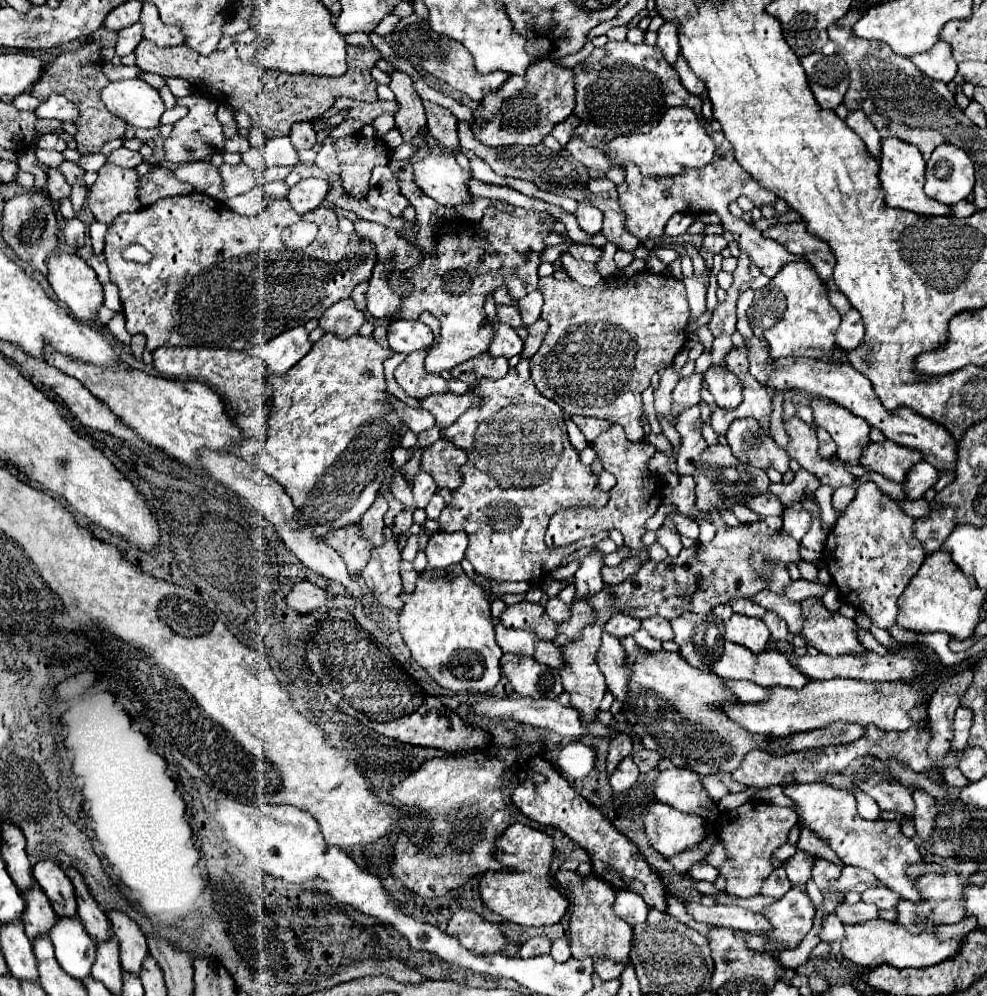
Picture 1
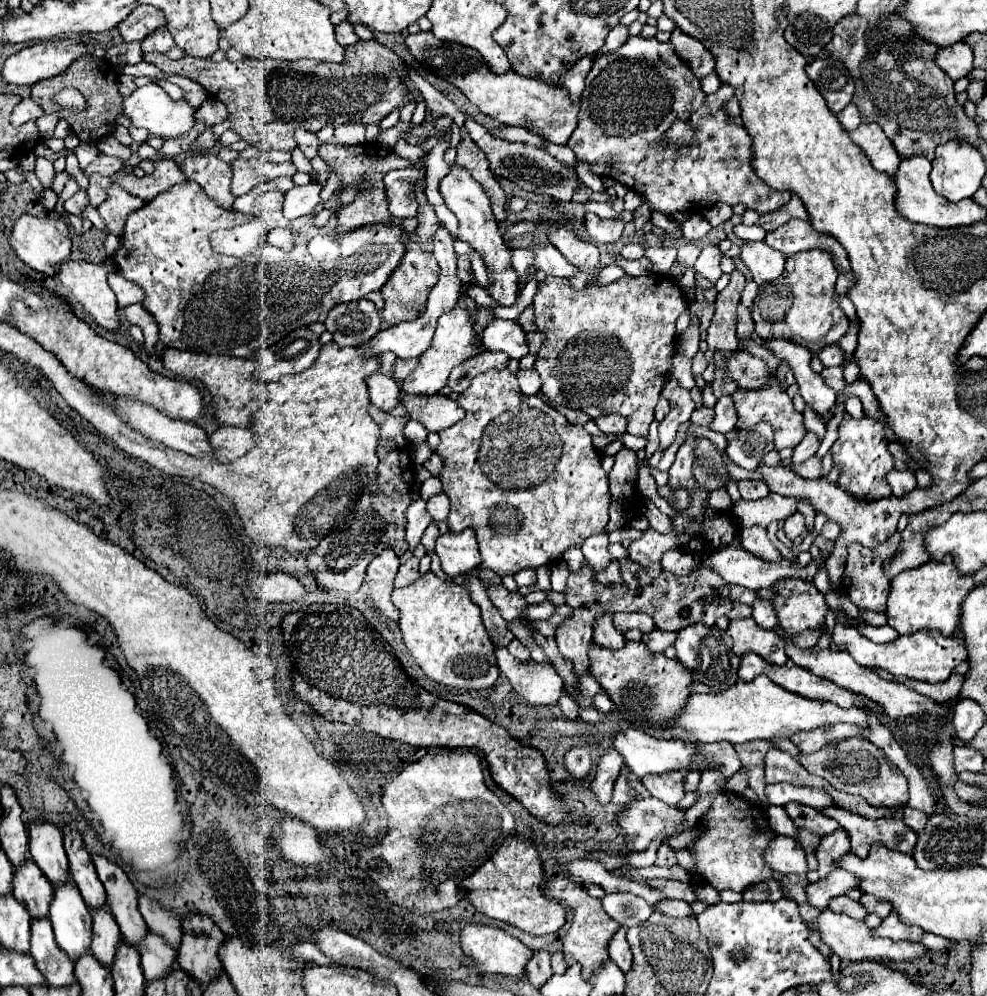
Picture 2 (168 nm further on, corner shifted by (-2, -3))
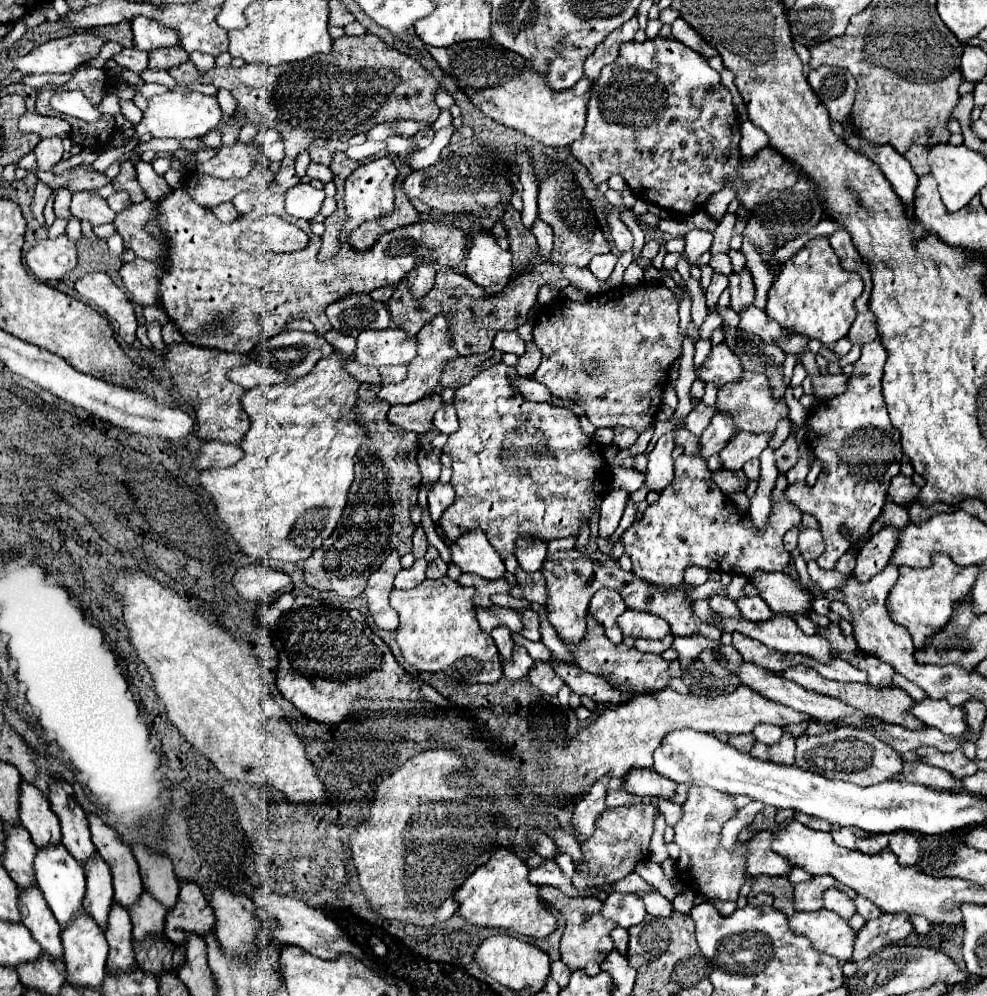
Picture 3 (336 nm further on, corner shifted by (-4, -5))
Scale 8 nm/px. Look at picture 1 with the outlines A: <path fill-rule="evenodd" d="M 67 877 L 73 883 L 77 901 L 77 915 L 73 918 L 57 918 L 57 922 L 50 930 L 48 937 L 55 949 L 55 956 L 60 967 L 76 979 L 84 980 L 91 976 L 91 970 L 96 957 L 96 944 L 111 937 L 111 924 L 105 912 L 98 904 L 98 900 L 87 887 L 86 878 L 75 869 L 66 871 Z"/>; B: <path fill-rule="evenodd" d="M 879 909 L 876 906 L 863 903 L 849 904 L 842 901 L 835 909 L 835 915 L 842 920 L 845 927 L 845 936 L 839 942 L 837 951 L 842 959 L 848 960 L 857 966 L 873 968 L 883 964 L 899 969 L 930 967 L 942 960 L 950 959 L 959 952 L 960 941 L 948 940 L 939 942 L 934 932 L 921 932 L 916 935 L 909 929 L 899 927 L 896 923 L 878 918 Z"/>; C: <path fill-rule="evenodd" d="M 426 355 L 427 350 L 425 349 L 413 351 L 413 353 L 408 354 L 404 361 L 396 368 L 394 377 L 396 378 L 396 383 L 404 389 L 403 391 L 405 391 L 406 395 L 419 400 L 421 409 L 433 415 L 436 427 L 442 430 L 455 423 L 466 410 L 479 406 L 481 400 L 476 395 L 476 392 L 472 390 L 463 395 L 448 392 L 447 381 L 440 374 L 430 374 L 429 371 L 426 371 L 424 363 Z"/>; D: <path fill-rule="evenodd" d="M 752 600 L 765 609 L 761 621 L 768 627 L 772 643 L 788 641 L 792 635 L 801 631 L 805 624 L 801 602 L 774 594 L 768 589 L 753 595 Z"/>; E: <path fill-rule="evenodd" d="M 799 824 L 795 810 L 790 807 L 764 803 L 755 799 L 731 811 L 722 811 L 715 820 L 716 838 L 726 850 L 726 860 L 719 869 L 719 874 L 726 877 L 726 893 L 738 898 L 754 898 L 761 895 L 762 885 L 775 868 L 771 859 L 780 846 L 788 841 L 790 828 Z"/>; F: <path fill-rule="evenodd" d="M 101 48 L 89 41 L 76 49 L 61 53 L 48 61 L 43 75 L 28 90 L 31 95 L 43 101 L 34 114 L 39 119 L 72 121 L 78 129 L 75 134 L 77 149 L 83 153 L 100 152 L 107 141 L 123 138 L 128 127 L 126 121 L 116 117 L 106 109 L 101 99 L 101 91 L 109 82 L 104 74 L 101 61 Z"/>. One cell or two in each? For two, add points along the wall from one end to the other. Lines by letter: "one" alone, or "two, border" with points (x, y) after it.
A: two, border (77, 913), (86, 932), (96, 943)
B: two, border (877, 918), (864, 922), (843, 924)
C: two, border (447, 391), (428, 394), (418, 399)
D: two, border (765, 610), (772, 610), (776, 613), (786, 624), (791, 635)
E: one
F: two, border (43, 102), (53, 92), (58, 92), (65, 96), (79, 112), (73, 122)

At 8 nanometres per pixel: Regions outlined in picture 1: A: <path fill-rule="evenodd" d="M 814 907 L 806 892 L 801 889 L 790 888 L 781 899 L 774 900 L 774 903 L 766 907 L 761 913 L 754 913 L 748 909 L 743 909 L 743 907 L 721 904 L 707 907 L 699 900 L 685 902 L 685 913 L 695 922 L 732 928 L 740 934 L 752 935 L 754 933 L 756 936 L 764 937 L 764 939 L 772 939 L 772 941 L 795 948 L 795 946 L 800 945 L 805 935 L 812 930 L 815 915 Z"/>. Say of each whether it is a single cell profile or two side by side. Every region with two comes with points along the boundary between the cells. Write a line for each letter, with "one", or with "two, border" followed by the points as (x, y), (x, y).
A: two, border (761, 913), (770, 927), (754, 933)

